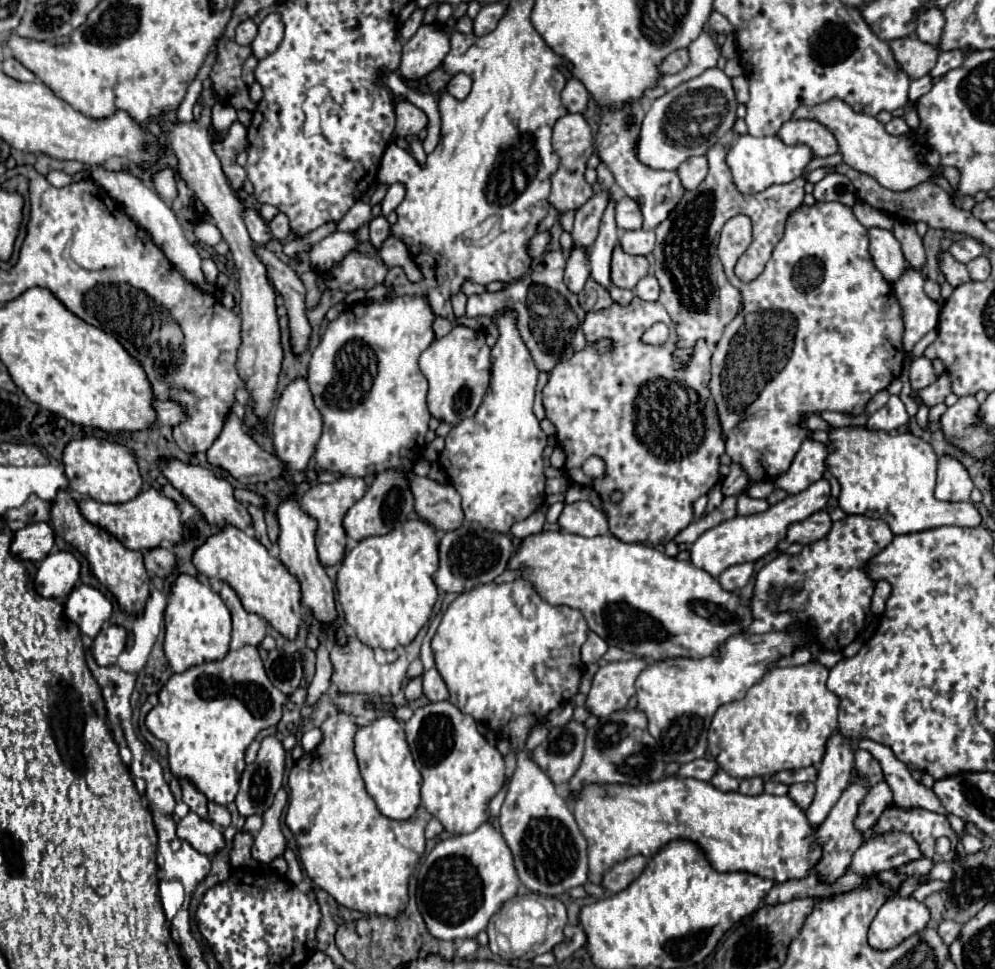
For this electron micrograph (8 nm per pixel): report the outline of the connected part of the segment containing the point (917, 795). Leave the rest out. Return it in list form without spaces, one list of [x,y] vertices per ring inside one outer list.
[[[861,739],[859,741],[859,749],[869,751],[875,759],[879,759],[883,773],[885,773],[885,781],[893,791],[893,803],[897,807],[903,809],[913,809],[913,807],[923,807],[929,811],[937,811],[937,813],[945,813],[951,821],[951,827],[955,829],[957,835],[965,835],[967,823],[955,815],[949,815],[941,801],[935,797],[935,793],[931,789],[927,789],[925,785],[921,785],[919,781],[915,781],[907,769],[905,763],[899,763],[899,759],[895,759],[895,755],[891,755],[889,747],[883,747],[881,743],[875,743],[873,739]]]

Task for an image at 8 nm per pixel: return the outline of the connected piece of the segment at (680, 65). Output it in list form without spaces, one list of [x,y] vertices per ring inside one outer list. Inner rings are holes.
[[[679,49],[675,53],[671,53],[663,63],[661,63],[661,73],[667,75],[667,73],[679,73],[681,69],[685,69],[689,63],[687,59],[687,49]]]

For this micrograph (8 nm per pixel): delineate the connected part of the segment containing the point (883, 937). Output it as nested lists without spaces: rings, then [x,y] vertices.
[[[893,897],[875,915],[869,927],[869,945],[885,951],[925,929],[929,909],[913,897]]]

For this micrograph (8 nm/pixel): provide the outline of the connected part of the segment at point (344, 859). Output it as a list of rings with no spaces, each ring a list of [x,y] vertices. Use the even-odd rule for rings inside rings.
[[[349,715],[327,717],[321,725],[323,741],[317,749],[303,755],[293,763],[287,787],[289,787],[289,807],[287,807],[287,825],[293,831],[299,845],[299,859],[313,883],[327,891],[339,905],[355,909],[367,915],[385,915],[395,919],[407,907],[407,881],[415,865],[425,853],[425,825],[431,819],[423,805],[417,807],[415,815],[407,821],[393,821],[379,813],[375,801],[365,791],[365,783],[359,775],[359,767],[353,755],[353,735],[357,723]]]

